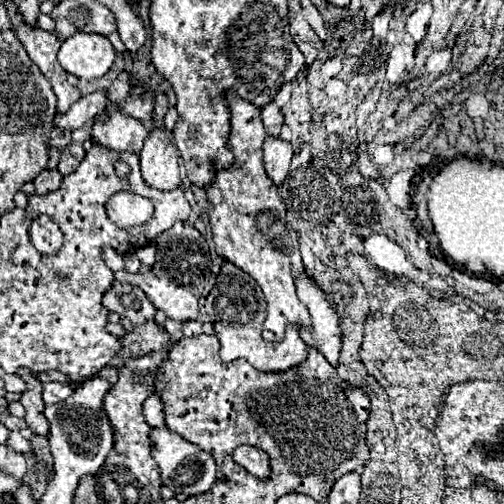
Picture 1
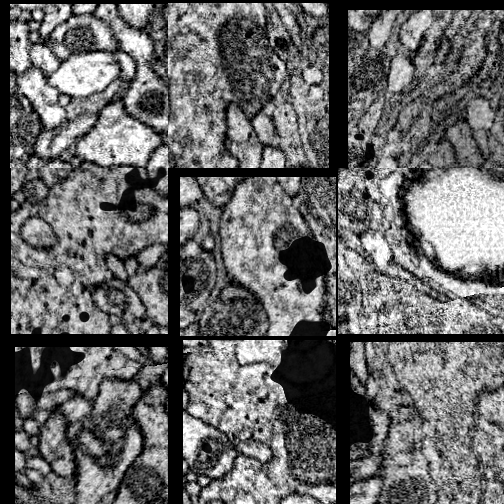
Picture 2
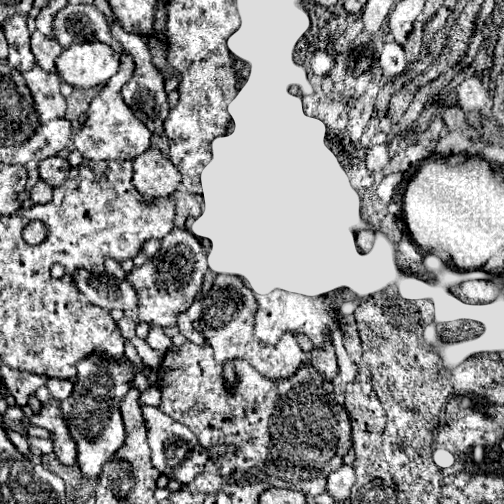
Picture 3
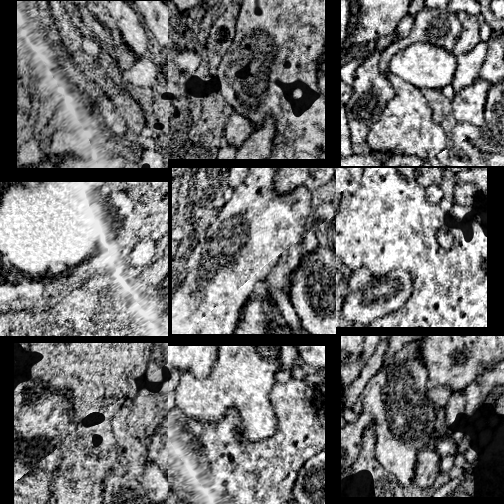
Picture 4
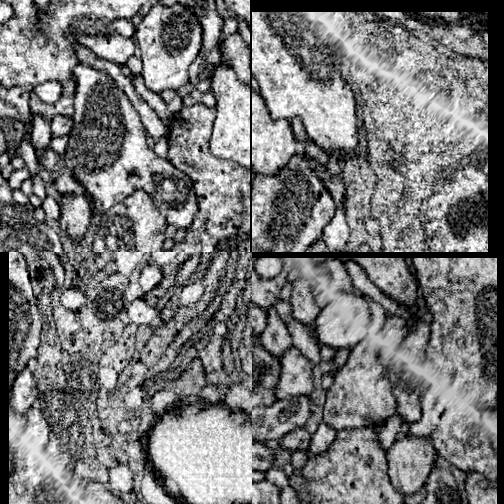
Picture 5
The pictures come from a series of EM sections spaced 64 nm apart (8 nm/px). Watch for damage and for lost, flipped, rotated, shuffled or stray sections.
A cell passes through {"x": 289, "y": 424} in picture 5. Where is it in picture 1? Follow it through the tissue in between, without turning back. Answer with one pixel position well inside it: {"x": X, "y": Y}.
{"x": 91, "y": 106}

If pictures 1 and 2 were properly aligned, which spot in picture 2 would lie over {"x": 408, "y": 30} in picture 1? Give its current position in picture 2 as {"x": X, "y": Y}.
{"x": 409, "y": 41}

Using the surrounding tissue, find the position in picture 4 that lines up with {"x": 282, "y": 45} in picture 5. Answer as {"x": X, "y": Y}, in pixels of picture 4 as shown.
{"x": 222, "y": 279}

